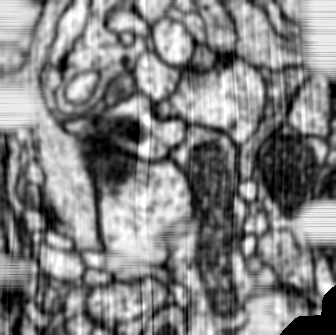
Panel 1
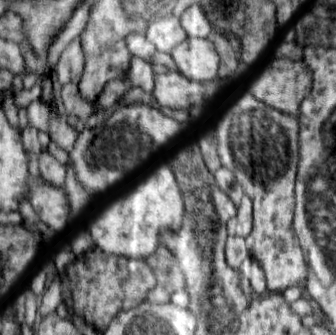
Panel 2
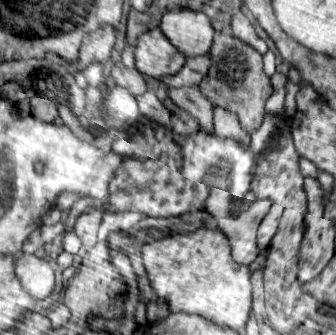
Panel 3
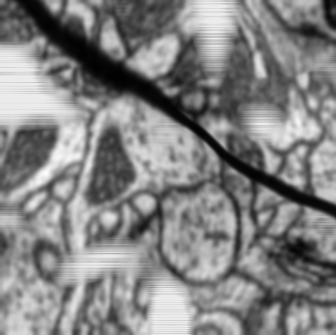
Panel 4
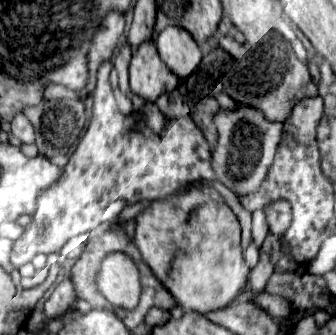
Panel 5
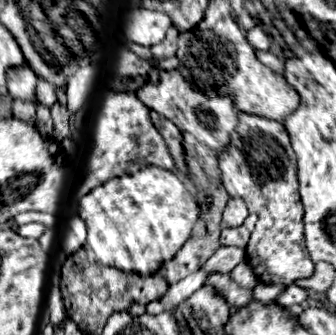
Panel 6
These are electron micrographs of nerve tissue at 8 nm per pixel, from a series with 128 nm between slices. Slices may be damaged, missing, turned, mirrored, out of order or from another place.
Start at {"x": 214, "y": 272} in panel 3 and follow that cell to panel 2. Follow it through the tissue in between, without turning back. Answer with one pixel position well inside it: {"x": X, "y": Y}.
{"x": 141, "y": 195}

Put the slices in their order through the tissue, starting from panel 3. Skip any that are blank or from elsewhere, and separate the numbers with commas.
3, 5, 4, 6, 2, 1

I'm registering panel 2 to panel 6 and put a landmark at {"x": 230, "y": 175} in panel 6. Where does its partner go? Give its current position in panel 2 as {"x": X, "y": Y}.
{"x": 214, "y": 158}

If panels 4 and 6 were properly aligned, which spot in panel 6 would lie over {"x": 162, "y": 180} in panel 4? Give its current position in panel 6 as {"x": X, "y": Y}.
{"x": 88, "y": 193}

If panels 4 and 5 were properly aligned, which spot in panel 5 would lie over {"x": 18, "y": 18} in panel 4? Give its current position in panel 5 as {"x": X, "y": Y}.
{"x": 13, "y": 60}

